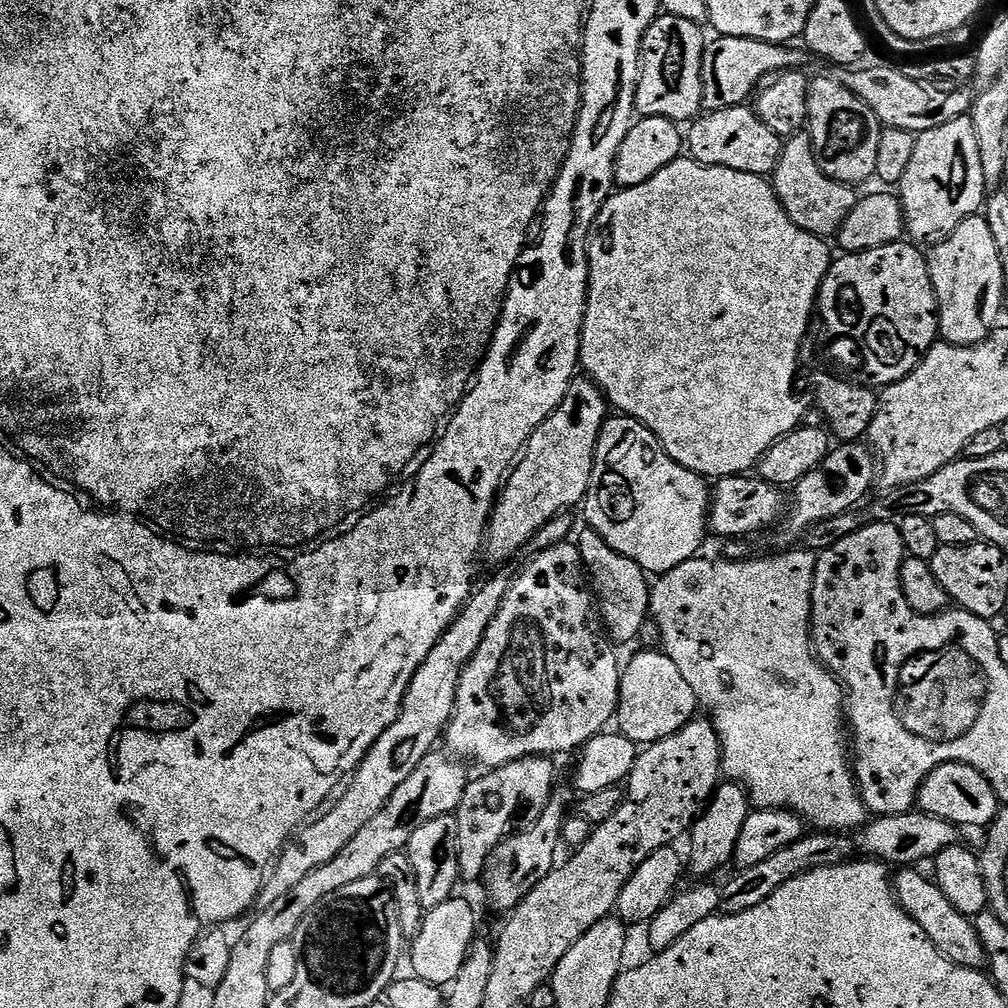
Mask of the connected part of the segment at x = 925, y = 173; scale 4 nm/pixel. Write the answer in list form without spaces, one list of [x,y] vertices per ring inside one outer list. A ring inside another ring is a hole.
[[[971,115],[960,116],[937,129],[926,130],[917,135],[910,167],[906,174],[902,174],[902,182],[898,185],[905,233],[916,242],[943,240],[966,218],[983,209],[986,203],[984,191],[978,137],[974,135]]]

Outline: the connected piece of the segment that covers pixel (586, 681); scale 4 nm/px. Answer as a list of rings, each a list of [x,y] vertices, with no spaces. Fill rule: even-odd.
[[[572,542],[555,544],[552,548],[539,551],[536,556],[536,560],[530,561],[521,570],[520,577],[517,580],[515,577],[509,583],[506,598],[502,600],[502,606],[498,610],[494,622],[490,624],[490,630],[486,630],[486,638],[482,638],[482,646],[478,646],[474,658],[464,668],[456,695],[456,709],[452,712],[452,720],[448,724],[446,744],[448,740],[449,750],[447,749],[447,751],[461,761],[463,761],[462,759],[473,760],[474,763],[481,764],[481,769],[484,770],[504,768],[510,762],[524,760],[528,756],[556,758],[559,752],[574,751],[573,753],[575,753],[577,750],[583,749],[584,745],[591,742],[593,738],[601,735],[613,723],[616,708],[620,704],[620,673],[622,669],[615,661],[618,652],[604,629],[601,613],[594,603],[594,593],[590,587],[589,575],[585,571],[577,545]]]

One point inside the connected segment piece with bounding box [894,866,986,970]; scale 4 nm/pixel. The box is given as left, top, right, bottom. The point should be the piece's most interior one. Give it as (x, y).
(954, 935)

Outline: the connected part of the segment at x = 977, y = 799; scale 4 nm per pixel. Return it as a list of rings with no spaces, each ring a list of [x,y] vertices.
[[[969,764],[938,766],[922,782],[918,797],[919,811],[934,818],[942,818],[951,824],[963,826],[965,829],[966,827],[987,829],[996,819],[996,813],[1001,807],[1002,802],[994,794],[992,783]]]

